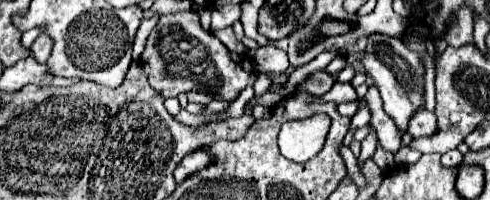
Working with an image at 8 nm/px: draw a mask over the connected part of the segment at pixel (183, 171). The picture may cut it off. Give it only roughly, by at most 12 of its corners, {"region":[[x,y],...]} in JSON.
{"region":[[206,149],[188,153],[174,171],[176,183],[216,159]]}

